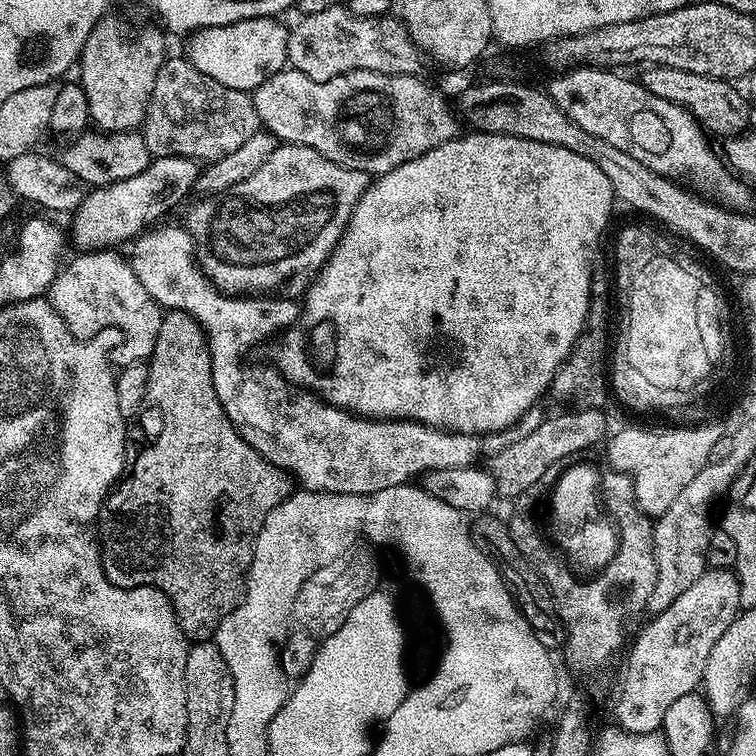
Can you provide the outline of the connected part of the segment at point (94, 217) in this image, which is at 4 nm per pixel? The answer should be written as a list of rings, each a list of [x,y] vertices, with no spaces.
[[[155,157],[146,166],[146,170],[142,170],[142,174],[134,174],[134,178],[107,184],[105,188],[92,188],[71,213],[71,243],[73,240],[77,249],[94,252],[112,250],[120,246],[116,244],[127,245],[135,241],[141,232],[163,221],[163,216],[175,204],[183,202],[184,195],[195,189],[197,175],[197,161],[185,157]]]

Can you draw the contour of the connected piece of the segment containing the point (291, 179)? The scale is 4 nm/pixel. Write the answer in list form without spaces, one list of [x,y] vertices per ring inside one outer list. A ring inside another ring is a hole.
[[[281,143],[242,182],[224,192],[214,192],[200,198],[188,212],[186,227],[196,243],[196,260],[208,280],[220,292],[230,296],[264,294],[276,290],[279,284],[307,268],[318,270],[328,263],[328,255],[336,248],[352,217],[356,203],[368,189],[369,173],[344,168],[338,162],[326,158],[318,150],[301,144]]]

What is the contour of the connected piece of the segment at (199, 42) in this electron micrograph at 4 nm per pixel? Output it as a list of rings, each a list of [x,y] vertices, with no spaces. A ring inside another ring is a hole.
[[[259,16],[230,26],[210,26],[193,32],[187,37],[186,57],[190,64],[234,90],[255,92],[256,87],[266,82],[268,76],[283,72],[288,64],[289,29],[280,25],[279,19]]]

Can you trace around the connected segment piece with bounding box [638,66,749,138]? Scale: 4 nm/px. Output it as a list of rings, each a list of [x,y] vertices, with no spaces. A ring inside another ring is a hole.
[[[648,66],[641,72],[644,73],[638,76],[638,80],[645,90],[650,94],[658,94],[658,98],[666,98],[666,102],[674,102],[685,108],[709,133],[722,132],[724,137],[731,138],[749,127],[749,101],[741,89],[741,93],[736,89],[735,83],[706,78],[702,74],[690,74],[690,70],[674,70],[659,66]]]

